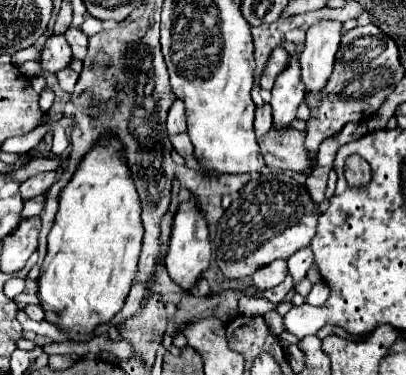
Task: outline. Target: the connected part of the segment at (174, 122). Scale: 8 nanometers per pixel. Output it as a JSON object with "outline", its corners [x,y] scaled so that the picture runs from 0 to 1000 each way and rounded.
{"outline":[[[433,267],[414,299],[414,357],[443,357],[463,347],[458,325],[458,293],[443,267]]]}

